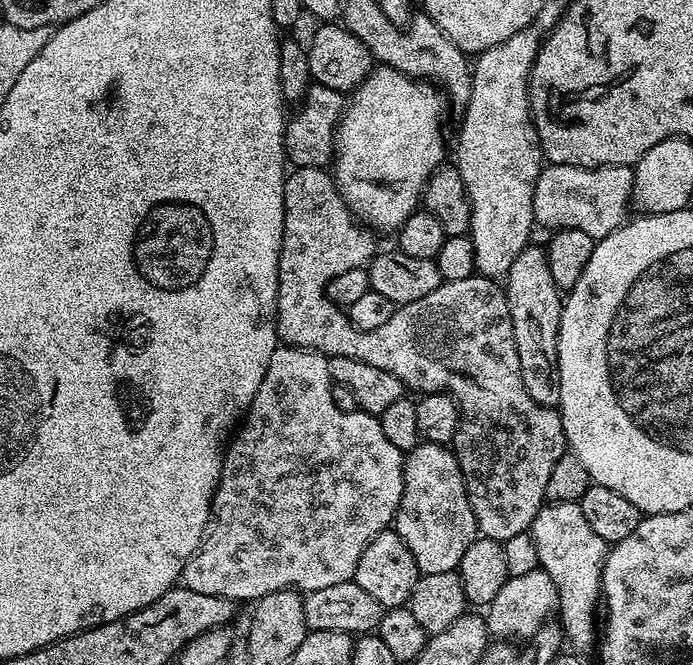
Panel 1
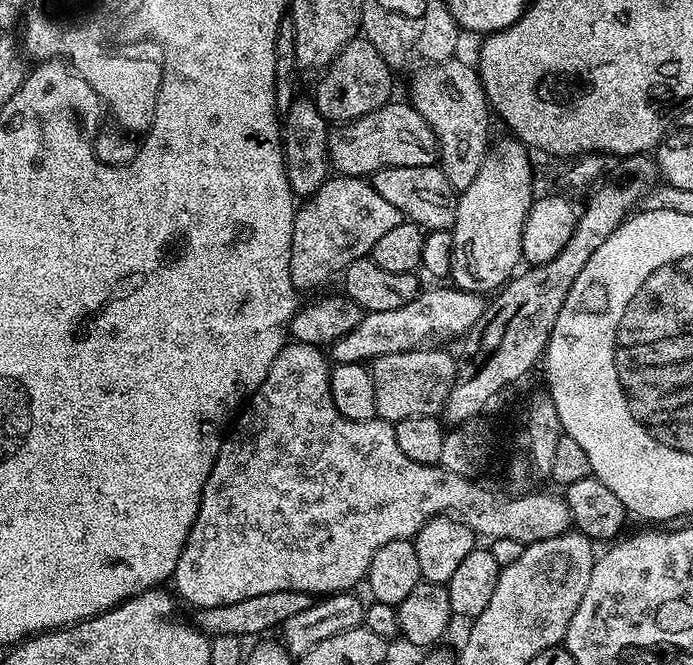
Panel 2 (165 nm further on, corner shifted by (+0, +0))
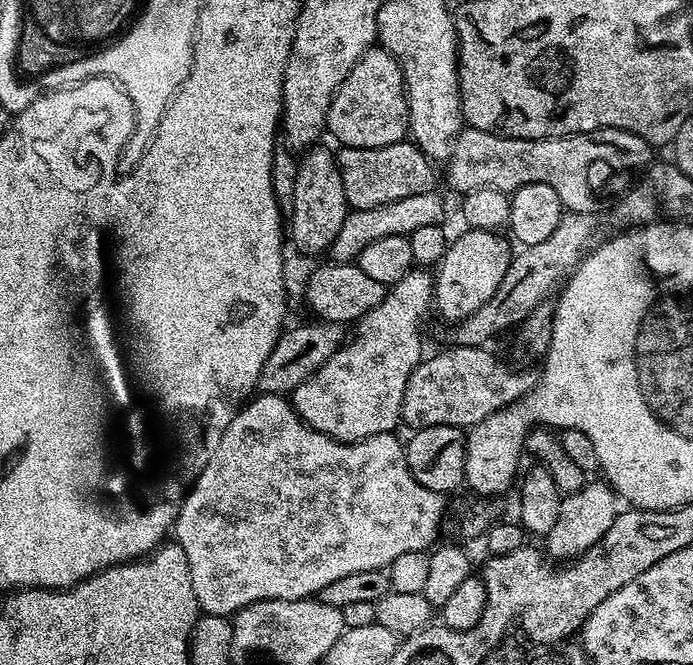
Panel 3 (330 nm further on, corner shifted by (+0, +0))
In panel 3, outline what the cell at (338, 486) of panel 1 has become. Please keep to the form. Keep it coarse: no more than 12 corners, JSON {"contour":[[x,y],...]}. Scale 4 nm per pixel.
{"contour":[[249,399],[181,502],[201,613],[441,539],[396,432]]}

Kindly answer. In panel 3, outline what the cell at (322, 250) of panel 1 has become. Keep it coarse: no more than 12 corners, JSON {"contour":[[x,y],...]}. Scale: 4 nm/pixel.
{"contour":[[439,191],[349,211],[330,249],[352,262],[378,238],[443,221]]}

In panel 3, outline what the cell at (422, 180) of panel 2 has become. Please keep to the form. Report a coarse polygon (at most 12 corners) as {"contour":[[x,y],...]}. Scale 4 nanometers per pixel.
{"contour":[[411,142],[336,152],[349,209],[436,185]]}

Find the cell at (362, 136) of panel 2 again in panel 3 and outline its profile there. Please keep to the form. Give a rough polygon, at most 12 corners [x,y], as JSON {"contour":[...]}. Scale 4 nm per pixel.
{"contour":[[463,127],[459,194],[542,182],[570,212],[653,145],[621,128],[523,140]]}

